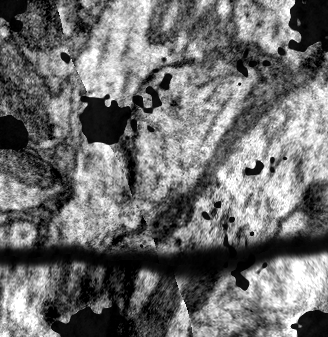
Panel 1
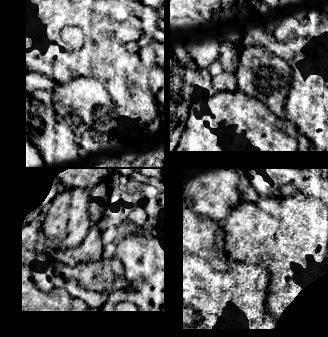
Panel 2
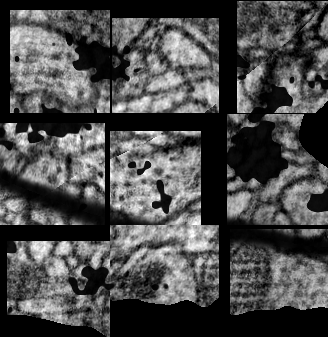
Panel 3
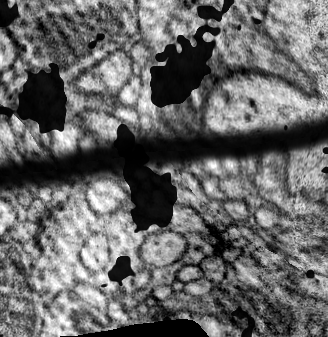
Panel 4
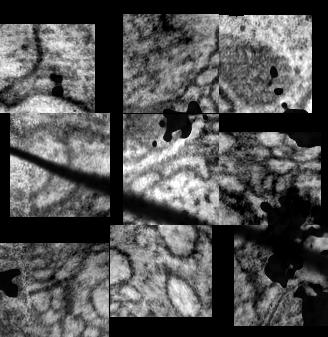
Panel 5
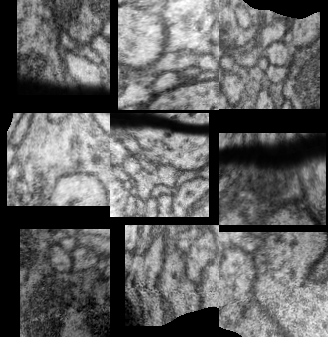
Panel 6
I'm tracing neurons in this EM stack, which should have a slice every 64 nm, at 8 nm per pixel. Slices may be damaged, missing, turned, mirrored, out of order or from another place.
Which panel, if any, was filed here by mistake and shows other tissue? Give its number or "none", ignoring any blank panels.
1

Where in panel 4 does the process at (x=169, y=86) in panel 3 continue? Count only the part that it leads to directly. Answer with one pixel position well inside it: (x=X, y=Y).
(x=130, y=116)

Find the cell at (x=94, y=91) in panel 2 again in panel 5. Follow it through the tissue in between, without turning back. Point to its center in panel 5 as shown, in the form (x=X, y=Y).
(x=179, y=235)

